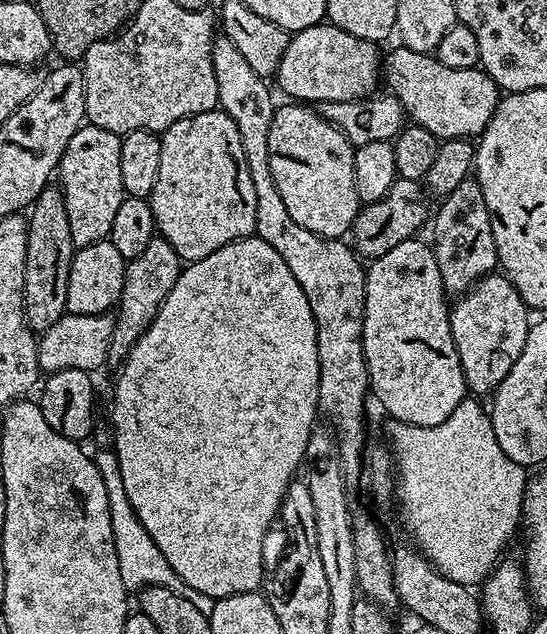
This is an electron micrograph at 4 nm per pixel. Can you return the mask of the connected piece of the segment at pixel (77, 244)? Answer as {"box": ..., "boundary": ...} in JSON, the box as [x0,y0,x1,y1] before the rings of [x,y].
{"box":[57,126,124,249],"boundary":[[[83,126],[72,134],[68,146],[62,155],[62,161],[58,163],[57,179],[64,194],[64,202],[68,206],[68,227],[72,230],[72,242],[75,249],[83,248],[89,244],[95,244],[107,239],[112,230],[112,221],[116,219],[116,210],[120,210],[124,193],[122,179],[120,178],[120,146],[122,137],[108,130],[100,130],[93,126]]]}

